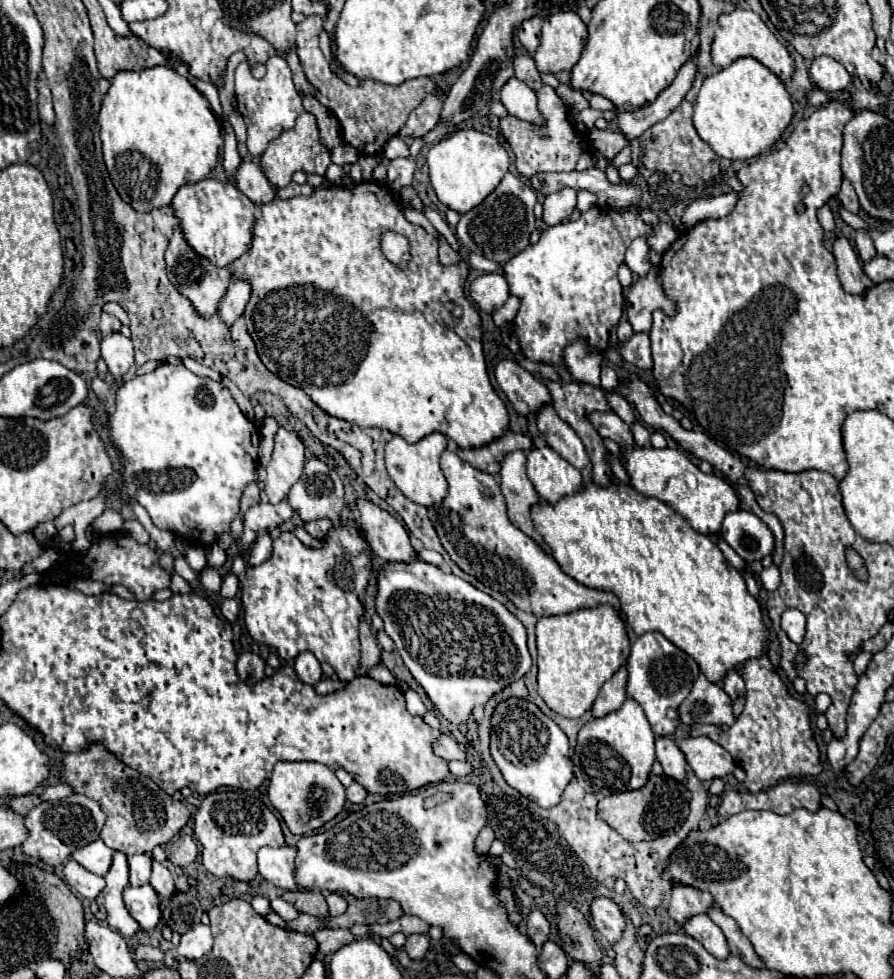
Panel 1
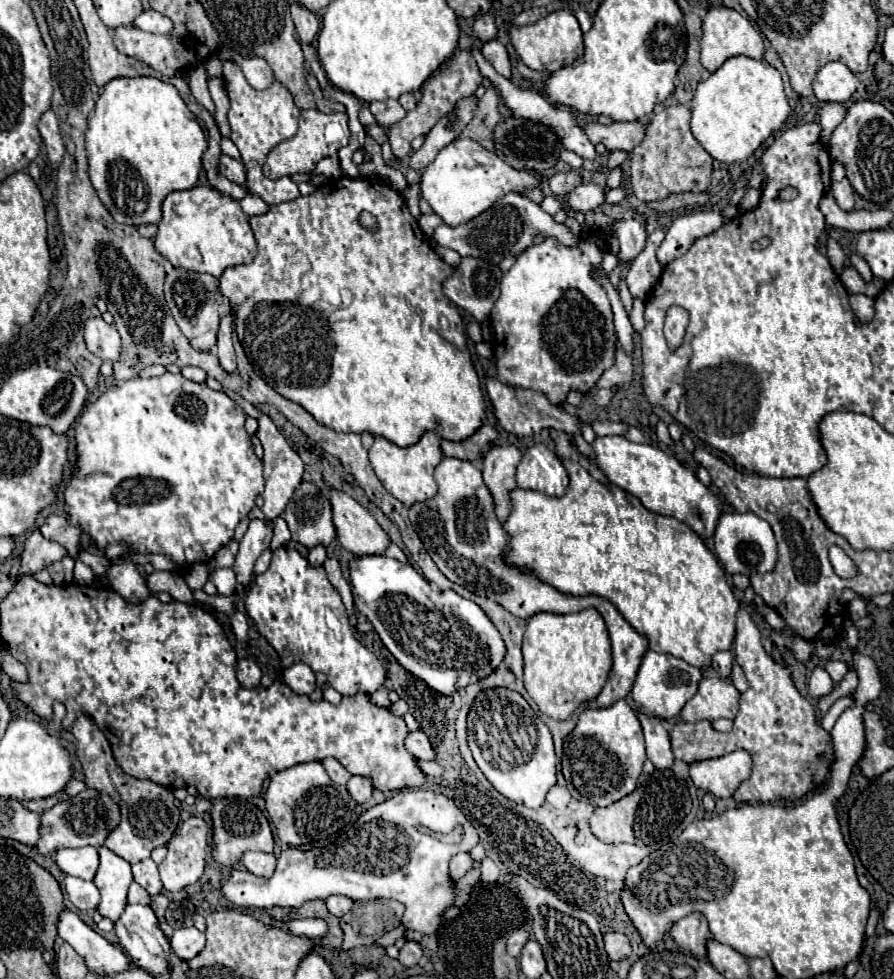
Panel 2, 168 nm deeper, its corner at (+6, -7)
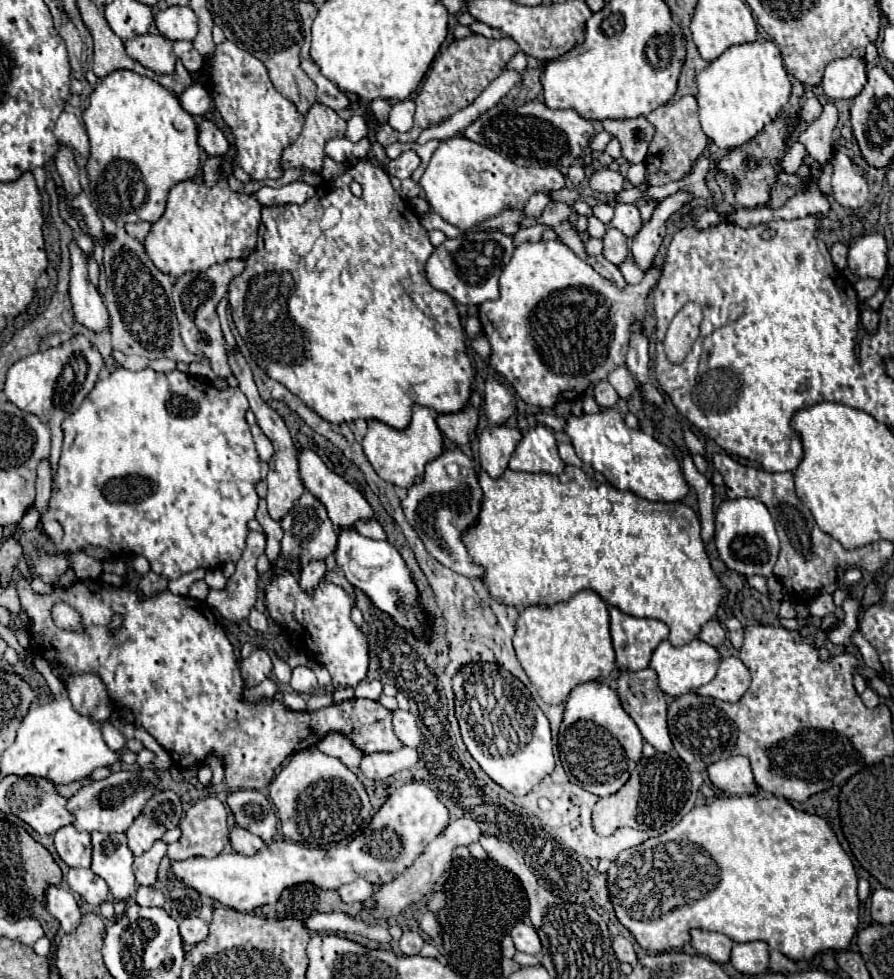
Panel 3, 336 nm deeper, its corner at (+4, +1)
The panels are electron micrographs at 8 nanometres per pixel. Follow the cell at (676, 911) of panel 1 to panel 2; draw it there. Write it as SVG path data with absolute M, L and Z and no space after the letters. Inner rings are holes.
M692 912L692 914L680 918L676 922L676 926L672 926L670 936L676 940L676 944L680 946L680 950L690 952L696 958L704 958L706 956L704 942L712 934L708 930L708 920L704 918L704 914Z

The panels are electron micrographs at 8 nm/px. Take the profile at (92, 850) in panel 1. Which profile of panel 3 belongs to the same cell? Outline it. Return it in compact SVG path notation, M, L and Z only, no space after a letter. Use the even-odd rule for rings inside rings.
M72 824L64 826L54 834L54 844L60 854L60 858L74 868L90 868L92 858L92 846L90 846L90 834L74 830Z

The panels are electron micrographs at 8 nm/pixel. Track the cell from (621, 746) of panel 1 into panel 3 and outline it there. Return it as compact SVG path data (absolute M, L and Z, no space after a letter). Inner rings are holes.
M592 680L578 684L564 704L558 752L564 770L576 778L584 790L604 798L626 784L642 758L642 734L618 702L616 690L604 682Z

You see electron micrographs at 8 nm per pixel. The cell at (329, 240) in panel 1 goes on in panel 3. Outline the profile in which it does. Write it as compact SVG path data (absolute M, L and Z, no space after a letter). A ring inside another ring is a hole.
M360 160L358 164L350 166L342 176L338 176L334 182L322 182L316 188L316 194L300 206L298 204L284 204L284 206L262 208L262 222L266 228L264 250L248 256L244 272L230 282L228 300L230 300L234 324L240 332L240 336L244 338L244 342L252 354L252 360L258 366L262 366L270 378L284 384L310 410L320 414L322 418L326 418L326 422L334 422L334 424L354 422L358 418L364 418L364 420L376 418L392 428L404 430L412 418L412 404L422 404L426 408L432 408L436 414L458 412L466 406L466 402L470 398L470 390L472 390L472 366L470 366L470 358L466 354L466 336L464 336L464 330L460 324L456 304L444 292L438 292L438 304L434 304L434 288L428 284L426 274L424 274L424 264L430 258L430 254L434 252L434 246L430 244L428 232L420 226L418 216L410 210L408 202L404 202L396 194L396 190L390 184L388 174L380 166L374 166L370 160ZM352 180L360 182L364 188L360 198L356 198L350 192ZM326 212L340 212L340 216L336 218L336 222L330 228L322 226L322 218ZM444 306L446 308L452 306L454 316L446 316L448 312L444 310Z

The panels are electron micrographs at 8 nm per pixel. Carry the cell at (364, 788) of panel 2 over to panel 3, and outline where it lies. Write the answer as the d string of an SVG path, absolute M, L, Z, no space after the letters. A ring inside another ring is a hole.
M402 746L396 752L382 752L382 754L366 754L360 762L360 770L370 780L384 780L400 770L412 768L418 762L418 752L414 748Z

